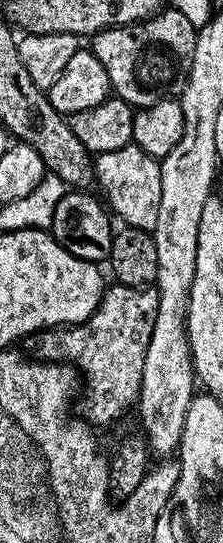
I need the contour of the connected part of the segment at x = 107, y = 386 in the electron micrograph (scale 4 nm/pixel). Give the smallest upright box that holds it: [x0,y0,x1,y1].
[32,285,157,424]

